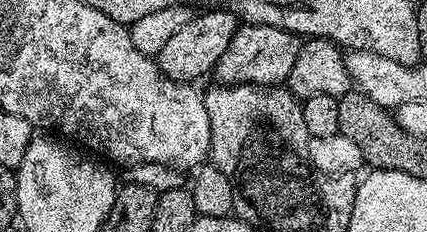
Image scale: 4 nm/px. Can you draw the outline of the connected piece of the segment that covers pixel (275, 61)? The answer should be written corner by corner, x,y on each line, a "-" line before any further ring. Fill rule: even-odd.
243,24
236,27
231,41
225,46
225,52
221,54
213,69
213,76
219,84
258,84
260,86
279,86
286,81
289,70
293,68
293,62
297,62
297,54
301,47
300,37
292,32
277,30
273,26
257,26
256,24

